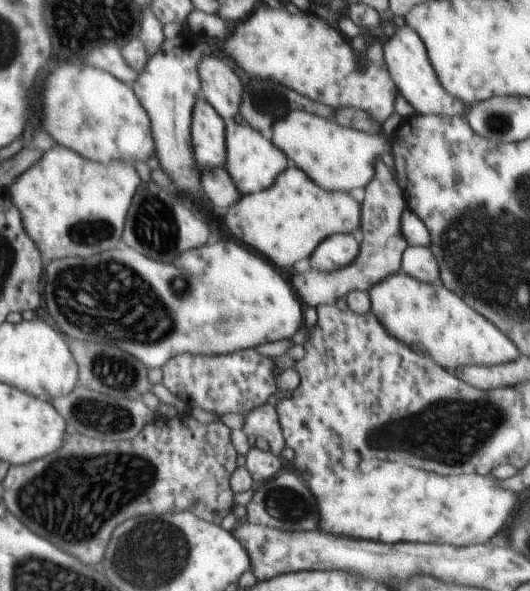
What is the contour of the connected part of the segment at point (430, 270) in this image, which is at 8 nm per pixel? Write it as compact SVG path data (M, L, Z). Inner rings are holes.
M407 246L403 250L401 270L408 274L408 276L420 280L420 282L424 282L424 276L426 276L428 284L438 282L436 258L434 258L434 254L428 248L424 250L424 246L417 246L416 248L414 246L408 248Z

